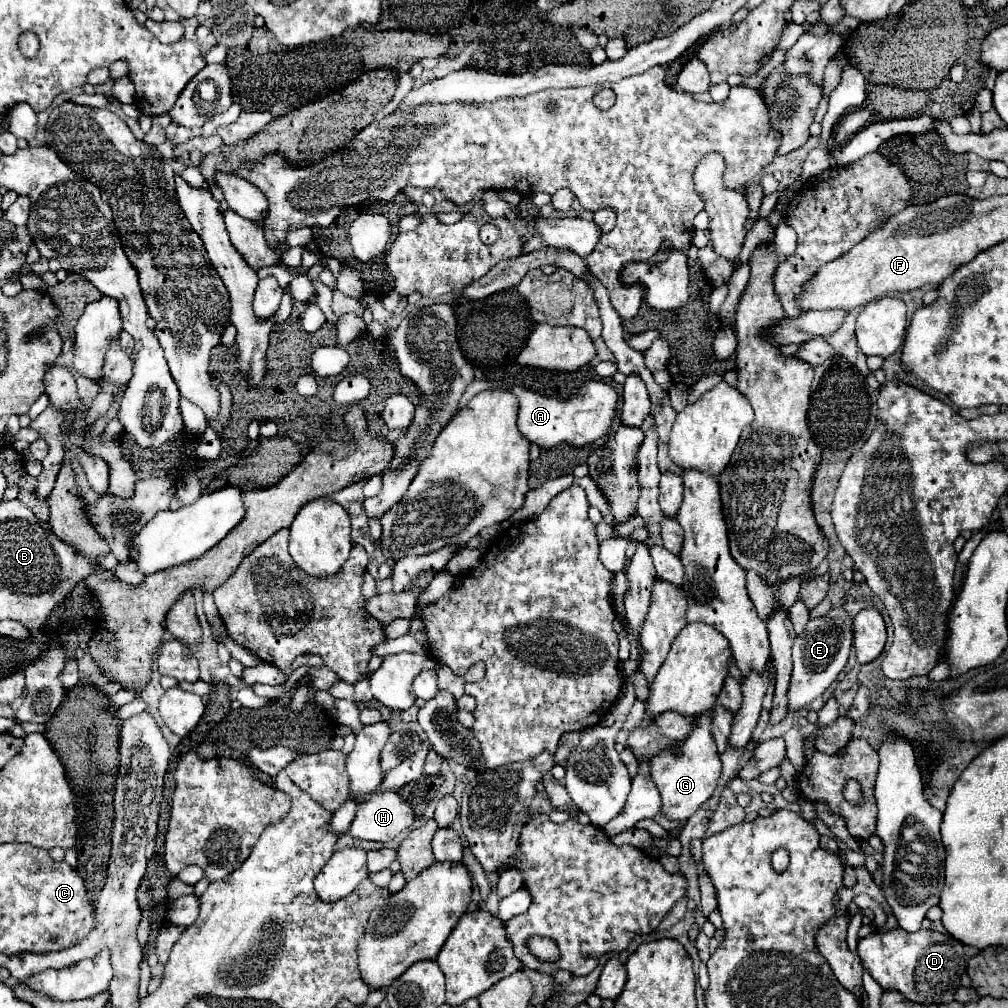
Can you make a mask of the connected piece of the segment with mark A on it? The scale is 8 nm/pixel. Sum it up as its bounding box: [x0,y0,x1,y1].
[512,380,618,448]

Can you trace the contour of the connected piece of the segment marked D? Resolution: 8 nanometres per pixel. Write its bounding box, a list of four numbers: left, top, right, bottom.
[858,928,966,1004]

